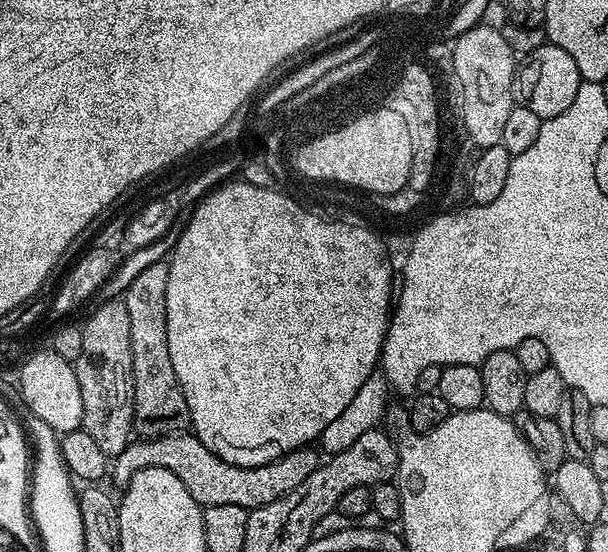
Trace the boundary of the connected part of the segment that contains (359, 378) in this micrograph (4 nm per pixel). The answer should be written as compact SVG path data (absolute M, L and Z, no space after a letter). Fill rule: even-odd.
M227 181L215 187L210 193L204 195L198 200L197 206L192 213L191 220L180 233L179 240L176 242L169 256L167 268L169 269L169 281L165 289L165 309L167 310L169 361L173 361L173 373L177 373L179 388L183 391L183 396L187 402L187 408L191 414L191 421L189 424L190 430L211 452L217 457L224 459L226 463L232 463L238 467L260 467L266 463L274 463L280 455L286 452L306 448L308 445L311 445L314 439L316 442L329 425L329 421L337 421L337 417L341 417L341 413L345 410L345 405L349 405L349 401L352 401L353 397L356 396L361 385L364 385L365 381L369 380L370 375L380 366L383 353L383 342L387 336L387 325L393 310L393 287L391 291L391 272L393 272L393 266L384 240L382 243L379 237L372 237L366 233L345 233L344 227L337 227L330 230L329 225L320 225L319 219L311 219L303 215L303 210L300 209L298 198L291 196L290 199L289 196L282 195L279 189L275 187L258 188L257 185L247 184L242 181Z

